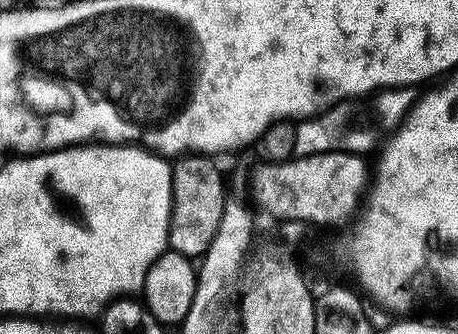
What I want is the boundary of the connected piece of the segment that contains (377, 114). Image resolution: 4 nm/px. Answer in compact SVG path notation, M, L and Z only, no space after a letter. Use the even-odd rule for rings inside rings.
M389 87L386 90L362 96L358 99L344 99L328 109L314 115L310 119L300 121L296 127L294 157L322 154L327 151L347 151L349 154L367 154L367 151L378 146L404 121L411 107L418 99L418 91L414 87Z

